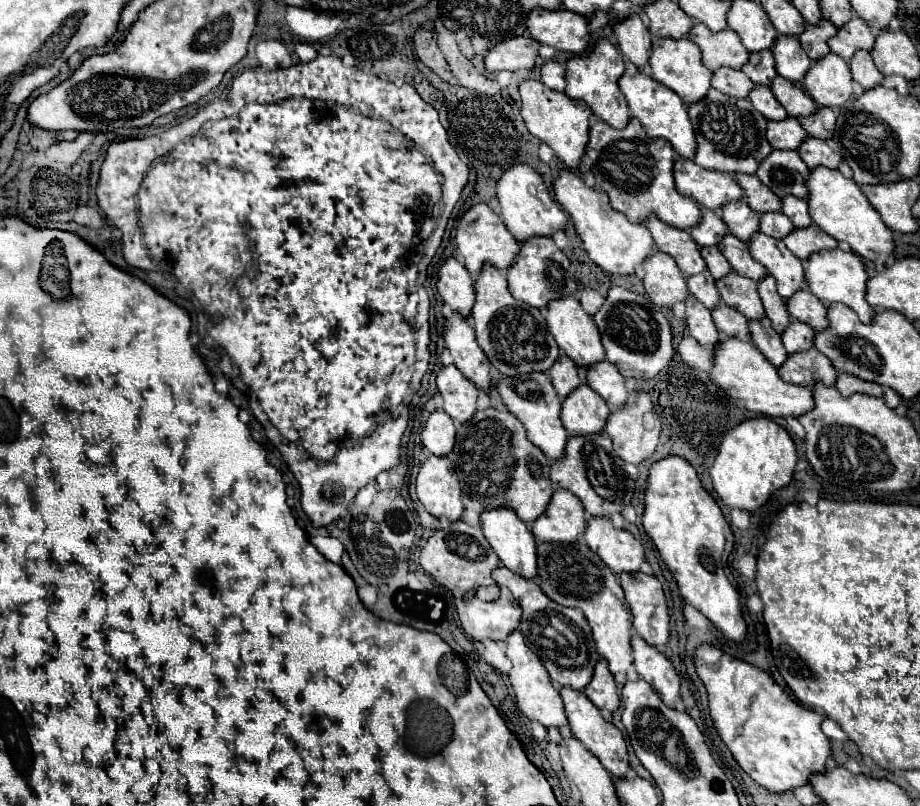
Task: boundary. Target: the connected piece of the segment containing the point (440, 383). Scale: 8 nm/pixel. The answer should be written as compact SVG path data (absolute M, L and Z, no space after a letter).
M455 365L441 369L437 377L437 389L443 397L443 411L453 421L465 423L475 415L479 389Z

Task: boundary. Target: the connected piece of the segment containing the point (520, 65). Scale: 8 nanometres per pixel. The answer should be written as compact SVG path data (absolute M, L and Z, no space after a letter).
M513 37L497 43L485 57L485 67L489 71L517 71L531 69L537 61L541 43L533 37Z

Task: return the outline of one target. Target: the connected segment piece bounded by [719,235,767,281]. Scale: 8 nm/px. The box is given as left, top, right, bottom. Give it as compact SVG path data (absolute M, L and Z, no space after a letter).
M725 235L723 241L719 243L719 249L721 253L727 257L727 261L731 263L733 271L743 275L743 277L749 277L753 281L761 281L765 279L767 271L761 263L757 263L751 255L749 255L749 249L745 247L743 241L739 241L737 237L733 235Z

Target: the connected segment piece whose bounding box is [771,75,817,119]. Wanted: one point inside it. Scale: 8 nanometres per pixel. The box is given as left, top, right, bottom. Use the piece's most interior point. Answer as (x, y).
(792, 96)

